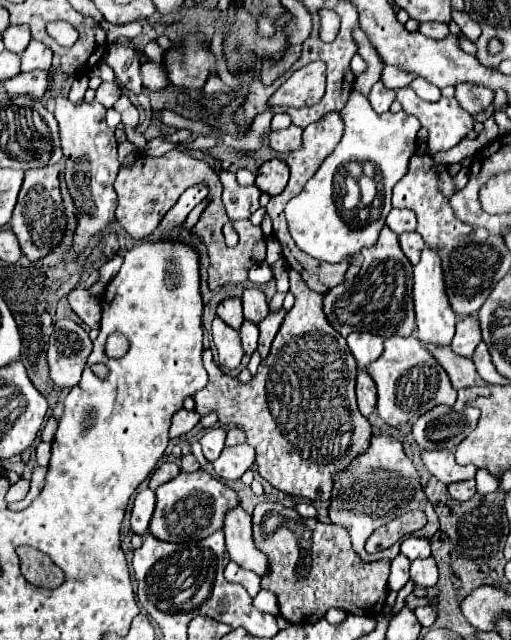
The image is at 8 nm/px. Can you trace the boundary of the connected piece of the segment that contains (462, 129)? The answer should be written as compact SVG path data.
M405 86L397 90L397 100L407 114L415 116L429 130L427 146L430 155L453 148L473 130L473 118L455 98L425 102L409 86Z

